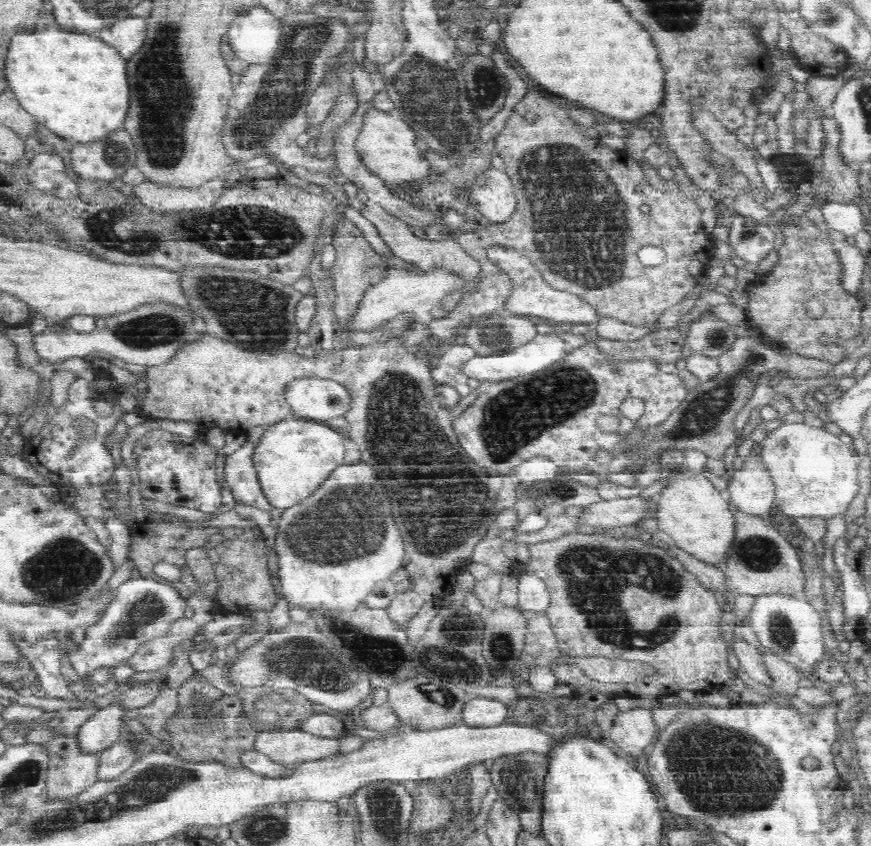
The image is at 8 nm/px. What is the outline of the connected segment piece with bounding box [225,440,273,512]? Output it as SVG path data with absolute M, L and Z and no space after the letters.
M246 441L225 460L225 484L229 486L235 502L256 506L270 512L273 506L264 495L252 464L256 442Z

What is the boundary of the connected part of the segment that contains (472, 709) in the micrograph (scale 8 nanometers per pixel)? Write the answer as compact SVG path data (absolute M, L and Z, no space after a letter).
M476 697L469 700L462 708L462 722L471 727L498 726L506 720L508 704L501 701Z

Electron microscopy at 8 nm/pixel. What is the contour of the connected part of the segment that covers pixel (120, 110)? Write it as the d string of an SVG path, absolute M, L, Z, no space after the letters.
M54 21L44 30L18 32L12 38L5 78L22 108L39 124L64 140L86 144L124 127L130 96L126 62L96 34L59 28Z

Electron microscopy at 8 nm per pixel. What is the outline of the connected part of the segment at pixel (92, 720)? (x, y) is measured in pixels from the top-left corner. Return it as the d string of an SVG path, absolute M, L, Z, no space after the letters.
M111 703L99 709L82 726L76 734L81 752L85 754L102 753L120 738L122 718L128 708L120 703Z

